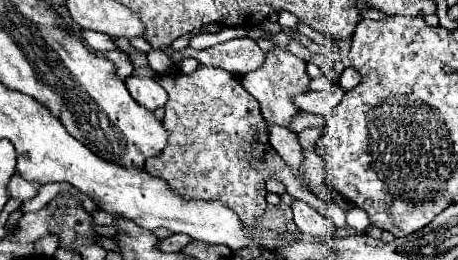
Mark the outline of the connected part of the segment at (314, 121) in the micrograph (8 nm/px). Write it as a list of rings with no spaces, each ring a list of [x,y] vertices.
[[[300,113],[298,116],[293,118],[289,129],[298,134],[299,132],[309,127],[311,128],[320,125],[323,126],[324,122],[325,121],[322,116],[315,114],[312,115],[309,113]]]

